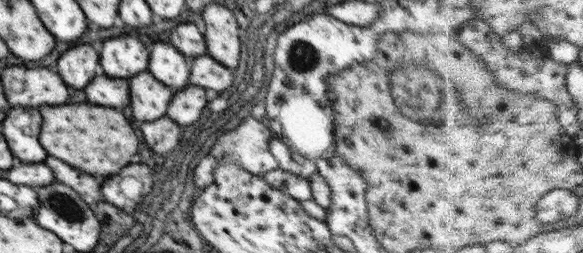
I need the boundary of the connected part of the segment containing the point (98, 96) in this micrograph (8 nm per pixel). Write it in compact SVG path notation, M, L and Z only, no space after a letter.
M95 76L95 80L85 88L87 100L99 106L123 108L129 104L129 84L127 80L115 80L107 76Z

